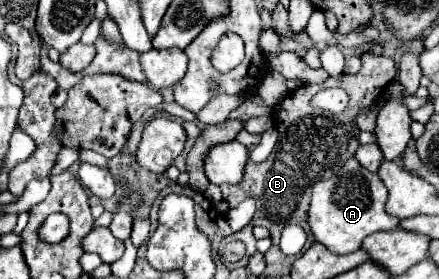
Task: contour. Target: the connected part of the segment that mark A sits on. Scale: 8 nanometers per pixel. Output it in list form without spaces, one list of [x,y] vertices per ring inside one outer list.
[[[356,158],[346,160],[346,164],[338,170],[336,176],[316,182],[312,186],[312,202],[310,202],[310,210],[308,210],[308,224],[310,230],[314,234],[314,240],[320,242],[322,246],[326,246],[330,252],[334,254],[350,254],[354,250],[360,248],[360,242],[374,232],[386,232],[398,226],[398,218],[392,218],[390,214],[386,214],[384,204],[386,204],[386,196],[388,192],[384,190],[384,184],[380,184],[380,178],[376,178],[374,172],[364,170]]]

